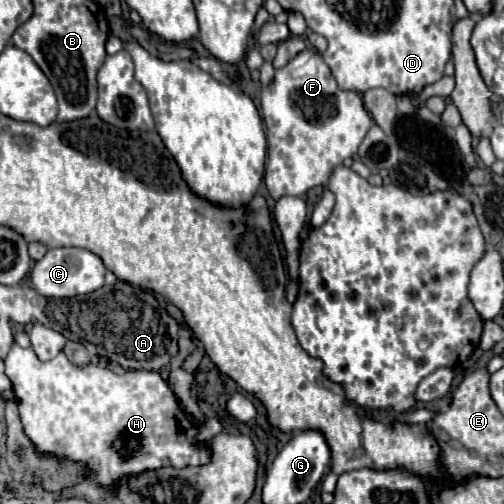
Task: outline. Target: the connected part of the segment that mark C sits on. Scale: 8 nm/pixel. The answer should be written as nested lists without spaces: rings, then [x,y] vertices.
[[[52,248],[46,252],[42,260],[38,260],[30,272],[32,284],[38,290],[38,294],[46,298],[72,298],[82,296],[98,290],[104,284],[106,268],[102,260],[92,254],[90,250],[82,248]]]

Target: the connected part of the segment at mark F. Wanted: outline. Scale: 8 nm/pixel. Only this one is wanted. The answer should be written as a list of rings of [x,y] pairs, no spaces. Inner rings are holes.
[[[314,48],[302,50],[284,68],[276,70],[272,86],[266,86],[262,90],[260,108],[262,108],[262,118],[266,124],[266,138],[268,138],[268,158],[266,158],[264,182],[266,182],[268,194],[274,200],[282,196],[304,196],[306,190],[314,186],[326,186],[326,182],[330,180],[332,168],[340,166],[346,158],[352,158],[356,154],[362,138],[374,124],[372,116],[364,108],[362,96],[352,90],[348,92],[340,90],[330,68],[322,60],[322,54],[314,52]]]

